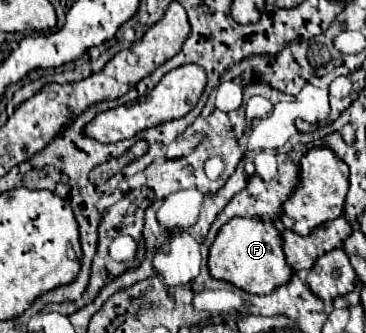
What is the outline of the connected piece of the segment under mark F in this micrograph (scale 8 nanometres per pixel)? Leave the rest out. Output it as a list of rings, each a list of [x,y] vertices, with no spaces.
[[[234,217],[220,227],[212,247],[208,267],[212,277],[224,279],[246,293],[268,295],[276,287],[286,285],[292,277],[292,267],[286,265],[282,251],[282,237],[274,223],[264,223],[248,217]]]

